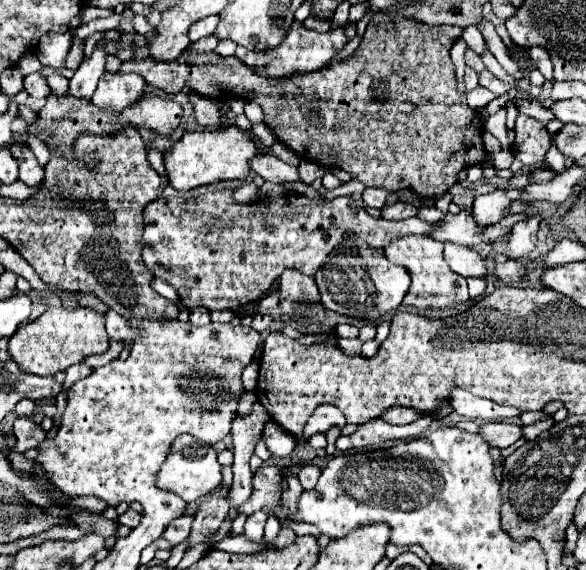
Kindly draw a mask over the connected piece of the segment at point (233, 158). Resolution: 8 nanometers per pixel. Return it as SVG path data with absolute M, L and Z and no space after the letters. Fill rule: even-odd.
M236 126L218 130L192 130L164 152L164 168L168 184L180 192L186 192L190 188L212 184L218 180L244 180L250 174L248 160L252 156L256 156L254 140Z

